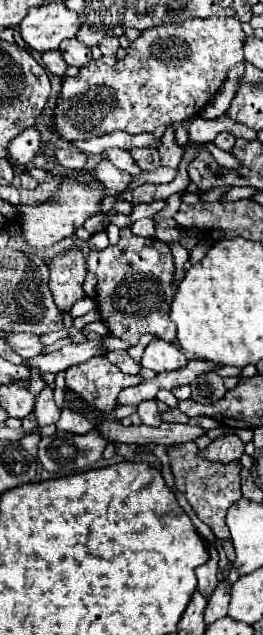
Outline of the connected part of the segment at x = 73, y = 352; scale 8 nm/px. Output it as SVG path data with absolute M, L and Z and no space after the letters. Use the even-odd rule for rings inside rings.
M88 340L84 344L70 344L70 346L64 346L56 352L50 352L50 354L38 354L34 358L28 358L24 360L24 364L28 368L38 368L40 374L46 374L46 372L54 372L58 374L60 370L68 370L70 366L74 364L80 364L80 362L86 362L90 360L92 356L100 354L102 350L106 350L102 346L102 342L94 342L94 340Z

